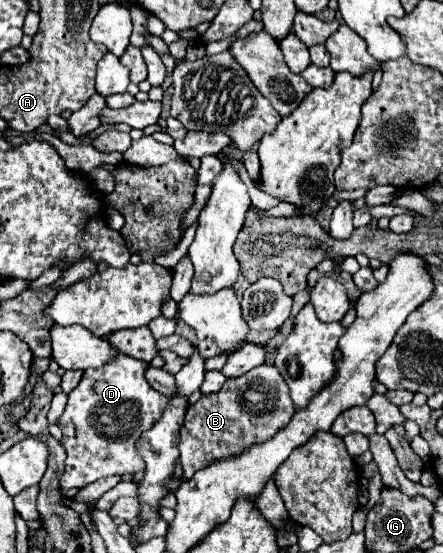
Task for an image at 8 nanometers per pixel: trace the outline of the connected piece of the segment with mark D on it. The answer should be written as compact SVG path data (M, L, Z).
M122 354L108 366L84 370L80 384L70 392L68 404L56 422L62 430L60 444L68 454L66 470L62 474L64 490L82 488L112 474L124 476L144 470L144 462L136 454L134 442L152 426L152 422L160 420L164 402L168 402L164 394L146 382L146 368L146 362Z

